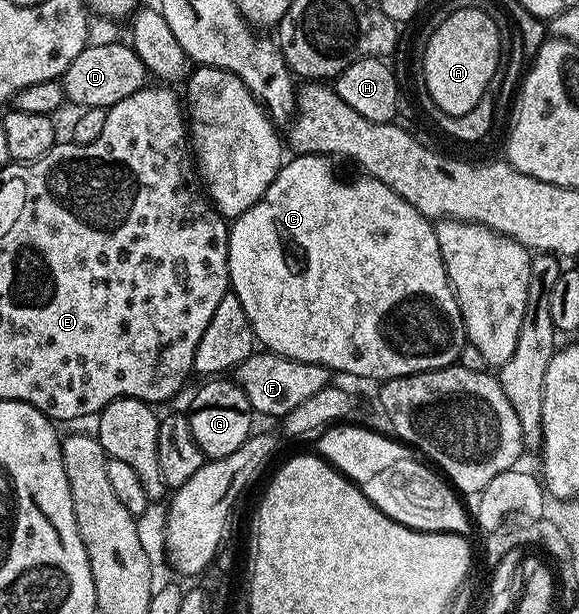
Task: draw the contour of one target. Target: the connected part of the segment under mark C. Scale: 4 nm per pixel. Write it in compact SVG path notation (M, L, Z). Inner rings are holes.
M304 153L294 155L283 164L279 169L274 182L268 187L265 195L259 199L252 207L248 207L248 211L244 211L239 217L233 218L230 230L230 250L228 251L228 267L230 268L230 289L240 299L240 307L244 307L244 315L248 315L248 323L252 327L257 344L263 350L271 353L278 353L282 357L288 359L296 359L304 363L320 363L335 374L347 373L350 377L371 377L375 383L387 381L390 377L403 377L404 375L412 375L413 373L426 373L430 369L445 369L448 365L457 362L460 355L461 347L467 342L466 329L462 326L462 316L458 310L458 301L454 297L454 288L450 285L450 280L446 274L444 267L444 259L440 255L440 243L438 242L438 230L432 224L431 218L425 217L420 211L416 211L416 207L412 207L400 195L396 195L396 191L389 189L384 183L375 181L373 177L363 176L363 181L337 181L334 178L334 169L330 166L331 158L326 155L317 153Z

